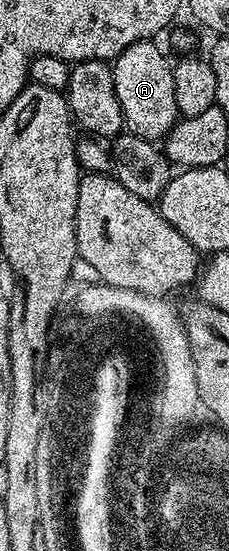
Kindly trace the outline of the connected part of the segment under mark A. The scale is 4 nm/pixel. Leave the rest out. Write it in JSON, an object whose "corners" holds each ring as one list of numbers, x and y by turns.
{"corners":[[154,41,138,42,125,48,113,59,113,88,117,88,117,100,121,100,124,127,130,133,158,143,166,139,181,115,177,108,177,96,173,92,172,63,155,47]]}

